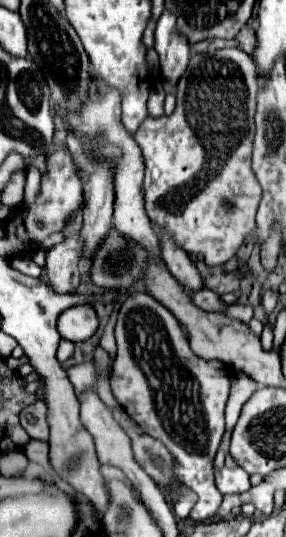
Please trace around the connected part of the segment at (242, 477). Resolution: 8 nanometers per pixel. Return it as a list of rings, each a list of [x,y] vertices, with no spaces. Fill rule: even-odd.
[[[223,466],[223,470],[215,472],[215,482],[217,482],[217,488],[221,494],[241,494],[251,488],[249,474],[239,466],[235,466],[235,468]]]

